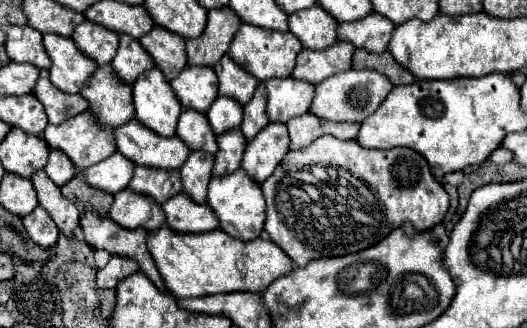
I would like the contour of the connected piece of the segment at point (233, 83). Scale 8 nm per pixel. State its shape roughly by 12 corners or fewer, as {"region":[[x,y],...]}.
{"region":[[228,56],[216,66],[218,94],[248,104],[258,80]]}

